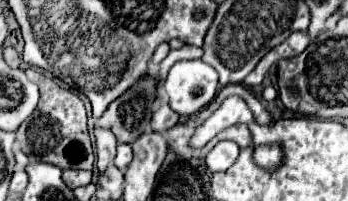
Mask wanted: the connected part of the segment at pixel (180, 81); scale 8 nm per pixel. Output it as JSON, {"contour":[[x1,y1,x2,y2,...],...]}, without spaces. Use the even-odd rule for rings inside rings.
{"contour":[[179,60,167,74,165,92,177,114,191,116,215,98,217,84,217,72,203,60]]}

